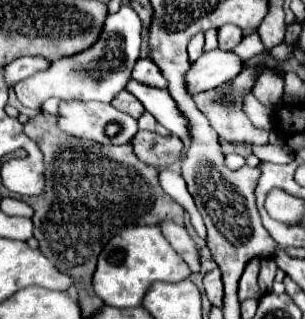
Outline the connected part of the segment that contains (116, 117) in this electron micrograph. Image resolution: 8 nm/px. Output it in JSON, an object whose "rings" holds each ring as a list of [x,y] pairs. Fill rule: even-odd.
{"rings":[[[61,102],[57,126],[69,136],[99,144],[129,144],[137,132],[137,122],[131,116],[101,102]],[[109,124],[117,124],[113,134],[107,134]]]}

